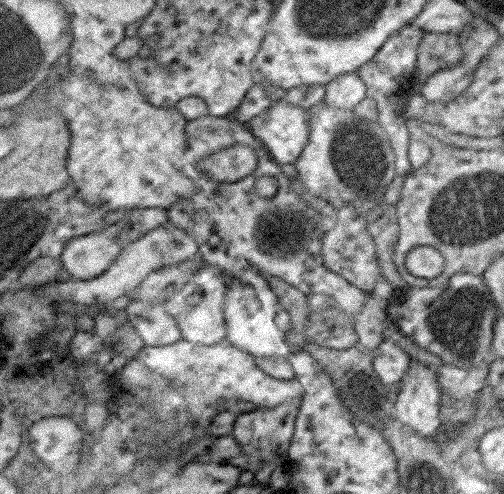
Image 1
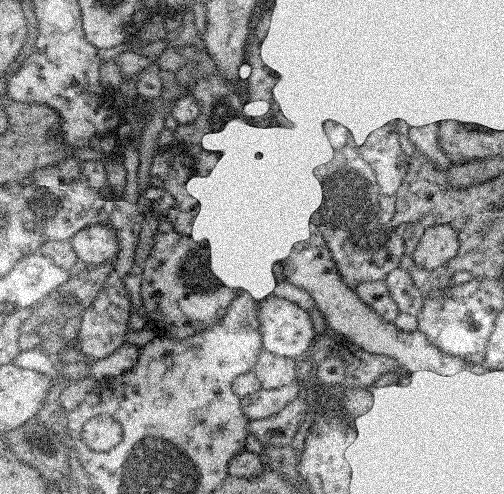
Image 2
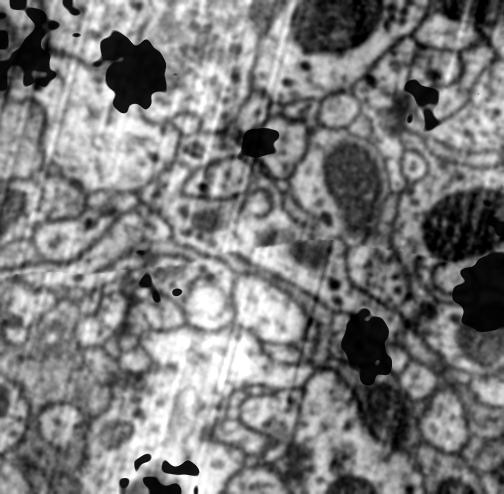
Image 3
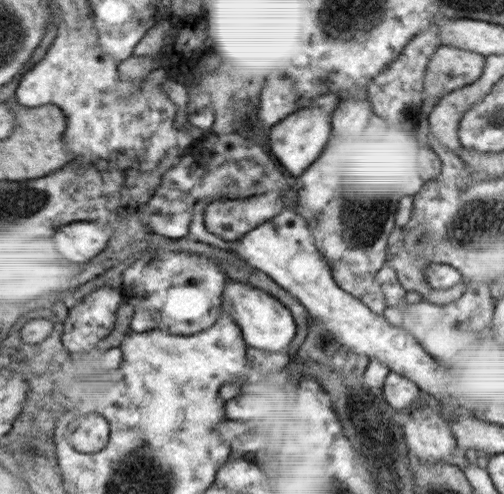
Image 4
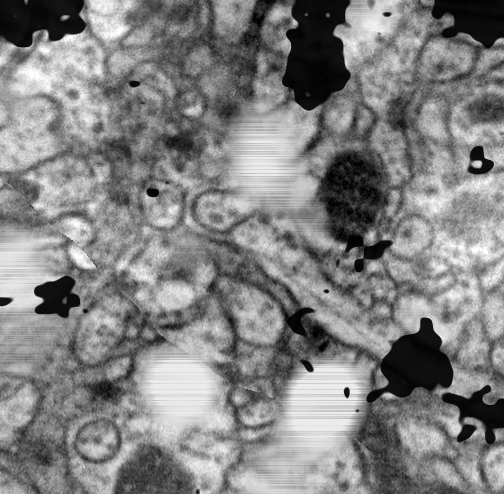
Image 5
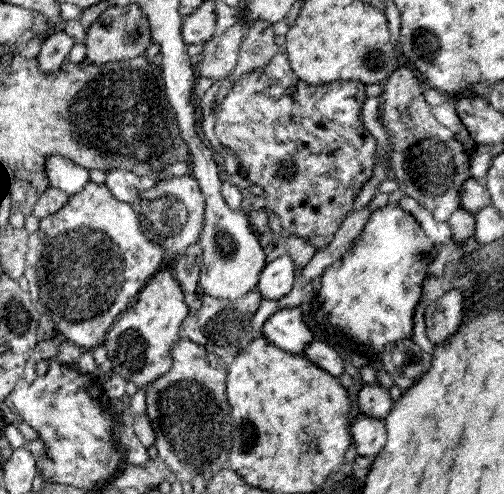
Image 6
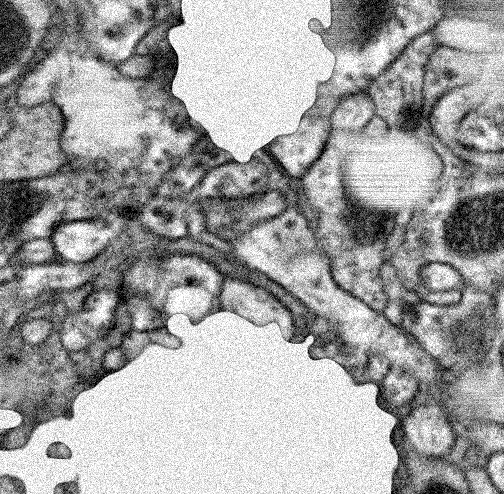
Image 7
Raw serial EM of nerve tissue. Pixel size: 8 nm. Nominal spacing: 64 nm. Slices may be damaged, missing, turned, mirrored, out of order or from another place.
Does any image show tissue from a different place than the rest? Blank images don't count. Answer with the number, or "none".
6

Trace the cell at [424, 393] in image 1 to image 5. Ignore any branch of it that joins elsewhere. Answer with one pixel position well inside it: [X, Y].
[419, 436]

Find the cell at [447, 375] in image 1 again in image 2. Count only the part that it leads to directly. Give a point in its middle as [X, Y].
[498, 355]

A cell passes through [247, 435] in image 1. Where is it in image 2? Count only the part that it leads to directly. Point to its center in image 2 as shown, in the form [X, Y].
[263, 404]

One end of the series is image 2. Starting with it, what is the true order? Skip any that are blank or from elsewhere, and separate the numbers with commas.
2, 5, 4, 7, 3, 1

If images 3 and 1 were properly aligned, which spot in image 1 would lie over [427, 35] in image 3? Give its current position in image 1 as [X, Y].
[432, 19]

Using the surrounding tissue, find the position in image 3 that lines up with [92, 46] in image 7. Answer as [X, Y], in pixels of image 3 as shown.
[76, 46]

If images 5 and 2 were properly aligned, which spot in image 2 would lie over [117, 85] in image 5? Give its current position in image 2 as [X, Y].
[112, 92]

